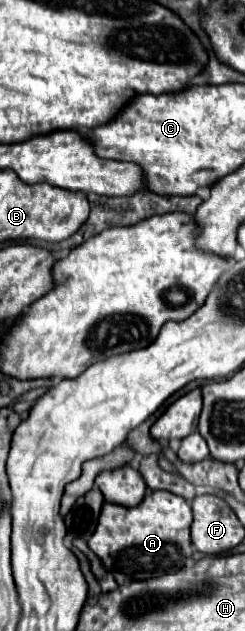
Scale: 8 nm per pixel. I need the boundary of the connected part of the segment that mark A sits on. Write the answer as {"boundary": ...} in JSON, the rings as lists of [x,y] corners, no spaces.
{"boundary":[[[152,491],[136,507],[106,501],[88,545],[120,585],[136,579],[152,579],[168,571],[180,571],[192,557],[192,519],[192,507],[186,499],[170,491]]]}

